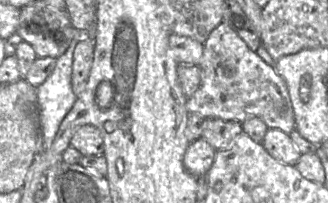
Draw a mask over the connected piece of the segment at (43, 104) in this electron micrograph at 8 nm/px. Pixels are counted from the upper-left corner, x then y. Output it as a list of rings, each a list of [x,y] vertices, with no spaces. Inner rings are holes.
[[[75,28],[70,46],[63,55],[56,58],[57,62],[53,72],[40,86],[36,87],[43,148],[48,148],[51,145],[61,122],[77,100],[77,96],[74,94],[71,85],[73,53],[78,42],[87,37],[89,37],[88,32],[83,30],[78,31],[78,29]]]

